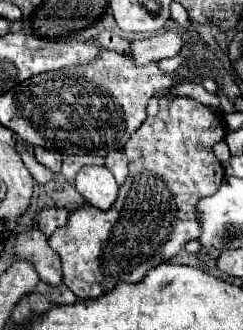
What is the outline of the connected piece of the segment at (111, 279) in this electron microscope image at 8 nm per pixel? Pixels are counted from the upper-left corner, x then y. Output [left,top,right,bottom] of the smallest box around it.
[49,97,227,299]

